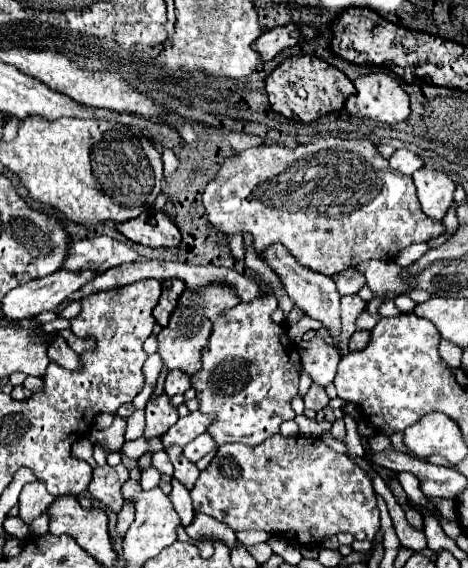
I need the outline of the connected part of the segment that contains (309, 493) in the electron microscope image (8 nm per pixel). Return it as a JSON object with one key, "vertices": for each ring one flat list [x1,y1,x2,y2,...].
{"vertices":[[275,434,257,446,223,444,207,470,199,474,197,486,205,490,205,502,193,502,195,512,209,514,229,524,233,530,263,530,281,538,295,536,299,546,319,546,325,538,337,536,339,532,349,532,357,540,373,540,379,530,379,508,375,502,373,484,367,480,363,470,349,460,349,456,337,454,319,438,285,438]]}

